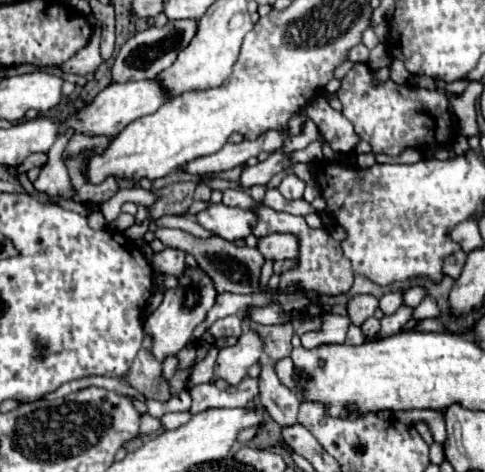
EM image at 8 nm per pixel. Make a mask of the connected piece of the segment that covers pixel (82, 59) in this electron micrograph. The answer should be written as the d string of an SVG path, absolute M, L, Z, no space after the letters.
M94 28L94 34L92 34L88 46L78 50L68 62L64 62L58 68L66 74L86 76L86 74L94 74L100 64L102 64L102 58L100 58L100 28Z

